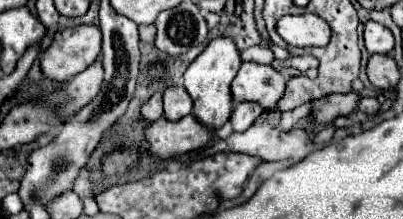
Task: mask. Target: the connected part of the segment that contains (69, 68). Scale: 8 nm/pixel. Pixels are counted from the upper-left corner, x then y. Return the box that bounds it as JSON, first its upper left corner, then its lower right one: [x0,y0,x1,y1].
[41,25,101,81]

